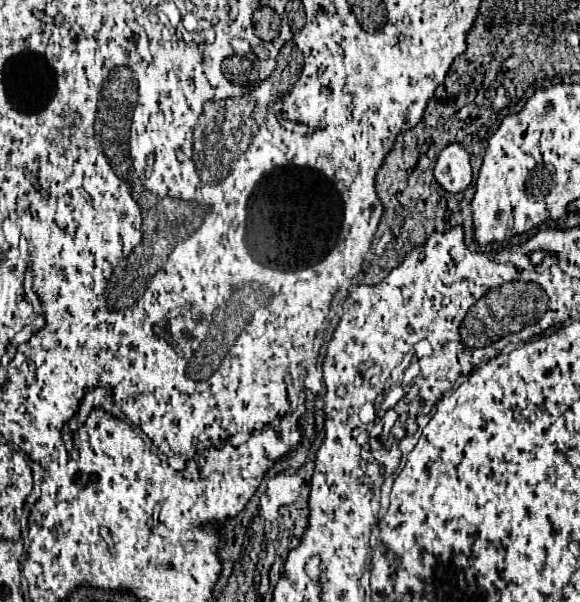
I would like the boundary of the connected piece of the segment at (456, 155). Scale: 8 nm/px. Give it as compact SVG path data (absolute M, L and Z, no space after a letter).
M450 143L442 149L434 165L434 177L448 193L462 193L472 181L470 155L460 143Z

